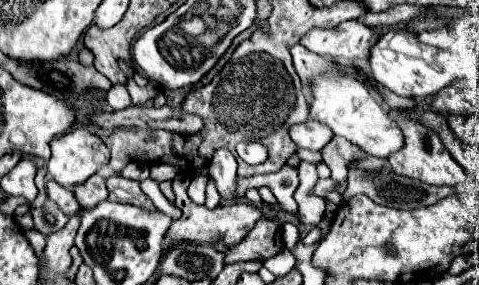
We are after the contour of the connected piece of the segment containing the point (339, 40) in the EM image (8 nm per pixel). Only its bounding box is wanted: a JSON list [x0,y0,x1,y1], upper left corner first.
[302,20,372,62]

